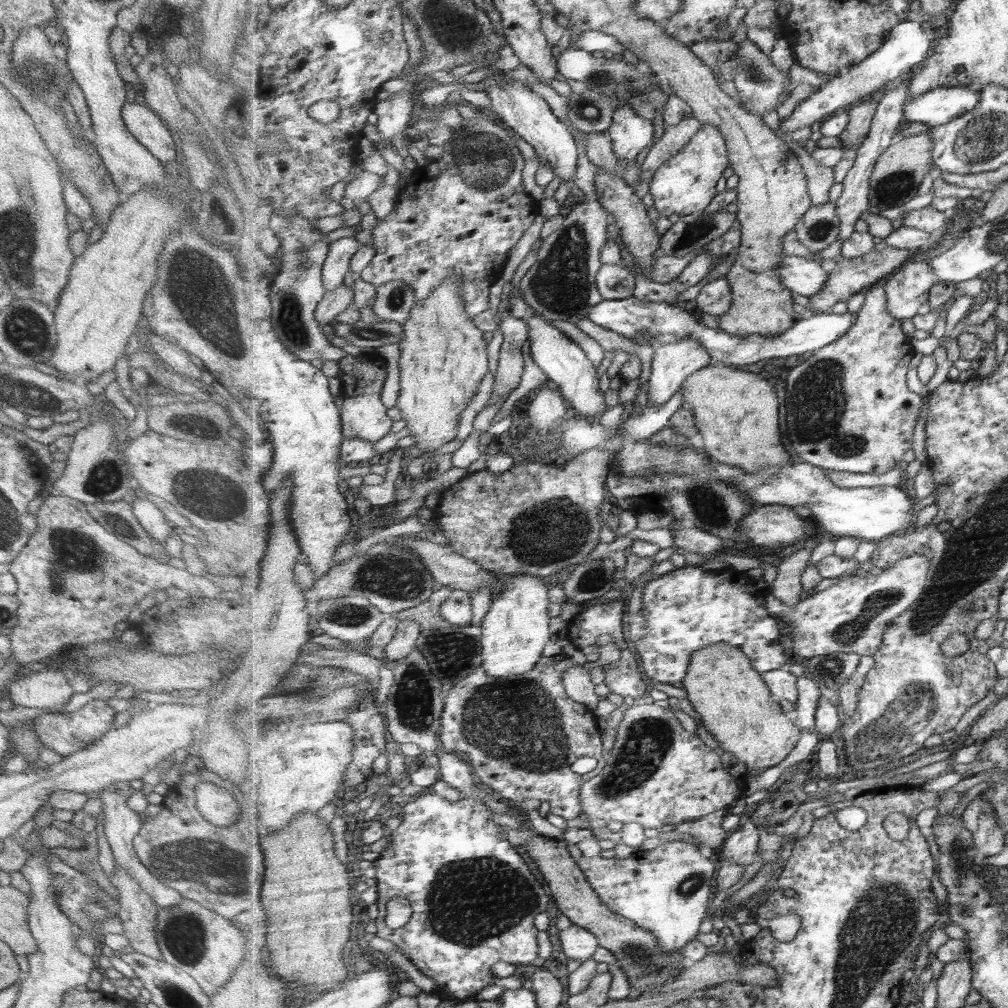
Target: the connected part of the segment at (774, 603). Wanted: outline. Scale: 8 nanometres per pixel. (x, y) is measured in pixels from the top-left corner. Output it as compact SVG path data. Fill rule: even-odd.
M916 552L878 575L855 575L822 591L806 594L795 606L783 604L770 590L766 591L764 599L772 617L787 618L787 630L793 634L795 660L804 662L816 656L842 652L873 657L884 644L888 626L927 590L929 571L929 559L922 552Z

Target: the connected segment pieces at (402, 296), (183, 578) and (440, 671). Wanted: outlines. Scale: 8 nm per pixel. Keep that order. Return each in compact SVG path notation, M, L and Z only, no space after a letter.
M403 280L392 281L377 289L377 298L373 304L375 315L386 321L395 321L404 325L415 307L417 295Z
M49 495L35 512L35 530L12 561L8 572L16 582L15 598L18 600L17 622L12 626L9 638L10 650L19 666L36 665L65 647L82 647L90 642L113 638L117 622L126 622L127 614L135 604L154 590L179 588L189 590L203 578L187 573L185 569L171 566L166 560L139 554L120 536L99 526L86 512L82 502L61 495Z
M443 586L432 597L423 604L402 610L395 613L395 618L400 621L416 620L422 627L421 641L417 647L427 656L428 665L430 666L433 676L442 682L449 684L453 688L461 682L469 673L481 666L482 662L482 626L473 624L467 626L451 624L441 615L441 608L446 600L452 595L452 589Z

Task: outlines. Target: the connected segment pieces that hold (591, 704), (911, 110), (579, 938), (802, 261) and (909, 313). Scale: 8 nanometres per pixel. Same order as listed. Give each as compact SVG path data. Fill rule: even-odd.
M579 664L569 666L564 674L564 685L572 700L593 710L597 708L597 704L601 704L603 696L597 694L590 671Z
M943 87L909 98L904 108L905 120L922 122L930 127L953 122L973 110L982 91L969 87Z
M575 923L560 931L560 941L566 956L582 963L588 961L601 947L596 934Z
M785 254L783 263L777 267L777 274L794 295L811 298L825 289L829 280L830 267L804 257Z
M919 256L900 268L886 282L888 312L898 319L912 319L919 314L919 308L928 303L931 288L941 280L935 276L931 261Z

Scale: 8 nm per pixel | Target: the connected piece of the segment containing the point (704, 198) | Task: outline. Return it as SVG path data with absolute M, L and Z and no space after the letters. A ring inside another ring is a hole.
M704 124L691 142L661 166L653 176L650 193L654 196L654 205L660 212L660 217L703 213L717 196L717 182L725 176L725 168L730 166L728 154L727 138L720 131L720 127Z

